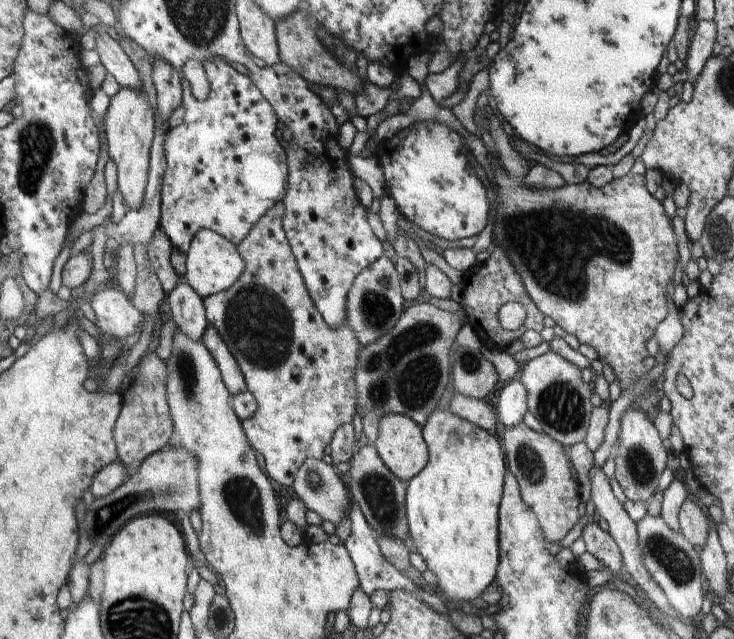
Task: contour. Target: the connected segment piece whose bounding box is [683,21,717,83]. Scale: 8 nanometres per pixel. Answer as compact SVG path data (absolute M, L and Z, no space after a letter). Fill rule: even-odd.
M700 21L692 42L686 60L686 71L683 78L690 83L701 74L708 58L712 57L714 43L717 38L717 31L712 21Z

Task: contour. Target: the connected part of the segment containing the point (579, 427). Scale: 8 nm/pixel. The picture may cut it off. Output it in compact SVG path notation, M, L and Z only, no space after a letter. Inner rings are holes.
M549 351L526 362L518 380L527 391L527 410L552 441L565 448L584 441L593 410L590 398L594 391L592 384L583 382L581 371L576 366Z

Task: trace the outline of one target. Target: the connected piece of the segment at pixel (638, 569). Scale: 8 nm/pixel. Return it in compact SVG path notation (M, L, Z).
M595 465L590 470L589 478L592 483L591 500L592 504L596 507L595 512L598 512L602 517L602 520L606 520L608 523L608 526L610 527L608 533L614 538L618 550L622 554L623 564L626 565L626 570L630 573L630 576L634 579L634 582L636 582L638 587L646 593L648 599L660 608L661 612L684 621L683 618L678 615L678 612L669 604L665 593L659 588L658 584L653 580L653 577L646 569L646 566L643 563L643 552L639 547L637 524L630 519L630 516L628 516L626 510L624 510L623 504L621 504L616 496L614 496L609 479L605 476L603 470Z

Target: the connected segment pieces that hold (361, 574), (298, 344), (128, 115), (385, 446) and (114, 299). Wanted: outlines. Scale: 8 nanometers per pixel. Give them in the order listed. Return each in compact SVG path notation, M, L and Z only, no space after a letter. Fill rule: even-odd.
M355 504L350 506L350 515L348 518L351 523L351 534L343 543L343 546L349 553L350 559L358 574L359 588L368 597L372 597L379 589L383 589L384 591L403 589L404 591L410 591L411 593L418 593L423 601L424 588L414 585L410 579L404 576L404 573L400 573L393 565L390 565L390 562L387 562L387 559L382 555L382 552L378 547L377 538L368 525L364 514L362 514Z
M279 201L254 224L248 236L239 244L235 245L236 251L243 259L245 265L242 275L227 290L204 298L203 304L208 323L216 328L222 341L226 344L227 350L230 350L230 353L237 361L246 384L246 389L252 394L257 405L256 413L251 418L241 422L244 435L248 438L253 450L256 453L259 452L264 457L264 462L266 463L265 475L282 486L292 487L295 482L297 471L302 467L302 464L308 458L322 461L325 456L324 450L326 446L330 445L334 432L340 428L340 426L354 421L355 415L357 414L357 391L355 390L354 376L355 367L357 366L357 355L361 350L361 345L359 344L356 332L352 329L352 326L349 326L346 318L344 318L343 322L337 328L332 329L323 320L320 312L314 307L307 289L303 284L302 276L297 268L297 263L295 262L282 227L281 221L284 212L283 202Z
M121 88L112 96L103 128L107 136L108 153L117 169L117 190L120 191L128 211L139 211L145 200L149 180L149 153L155 134L155 118L146 93Z
M390 414L380 419L378 437L372 446L386 468L400 481L415 478L429 462L429 451L421 427L403 415Z
M115 286L98 291L88 304L95 315L95 326L106 337L128 337L142 318L142 312Z

